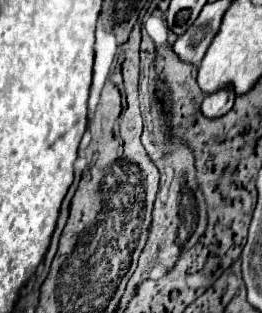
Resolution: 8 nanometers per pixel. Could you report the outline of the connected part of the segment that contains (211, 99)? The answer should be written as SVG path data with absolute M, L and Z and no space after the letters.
M226 88L220 94L206 96L204 102L202 102L202 106L200 106L200 112L206 118L220 118L226 112L230 112L232 106L234 106L234 92L232 92L232 88Z

